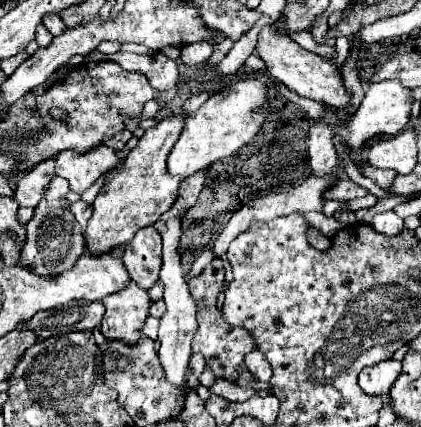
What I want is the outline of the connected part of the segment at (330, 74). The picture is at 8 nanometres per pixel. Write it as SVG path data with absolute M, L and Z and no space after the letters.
M267 26L261 34L259 34L259 42L257 42L257 54L265 60L269 74L283 82L289 90L297 92L299 96L307 96L315 102L321 102L325 106L331 108L345 108L349 104L349 92L343 86L343 78L341 78L341 68L335 62L329 62L313 52L303 50L301 46L297 46L297 42L293 42L287 36L281 36L277 32L277 26Z

